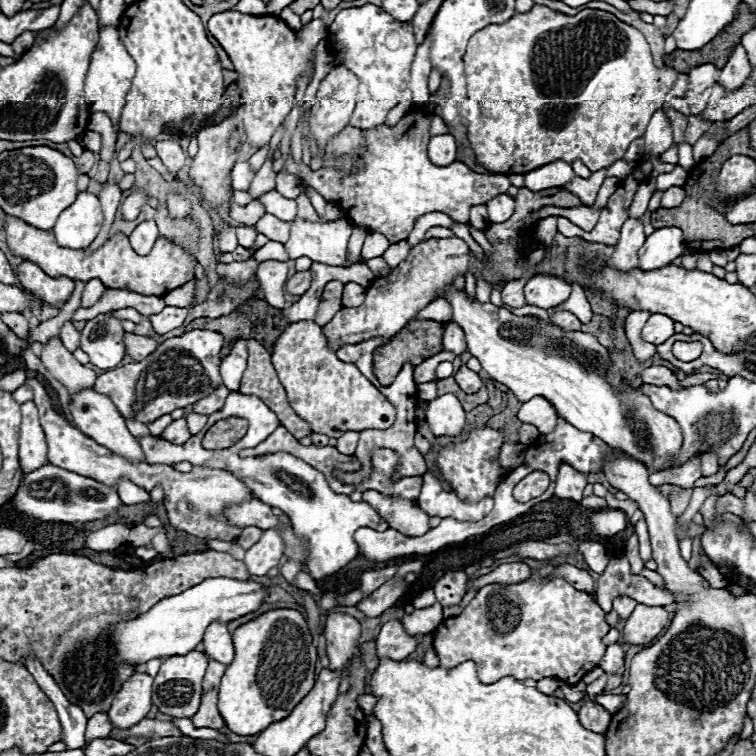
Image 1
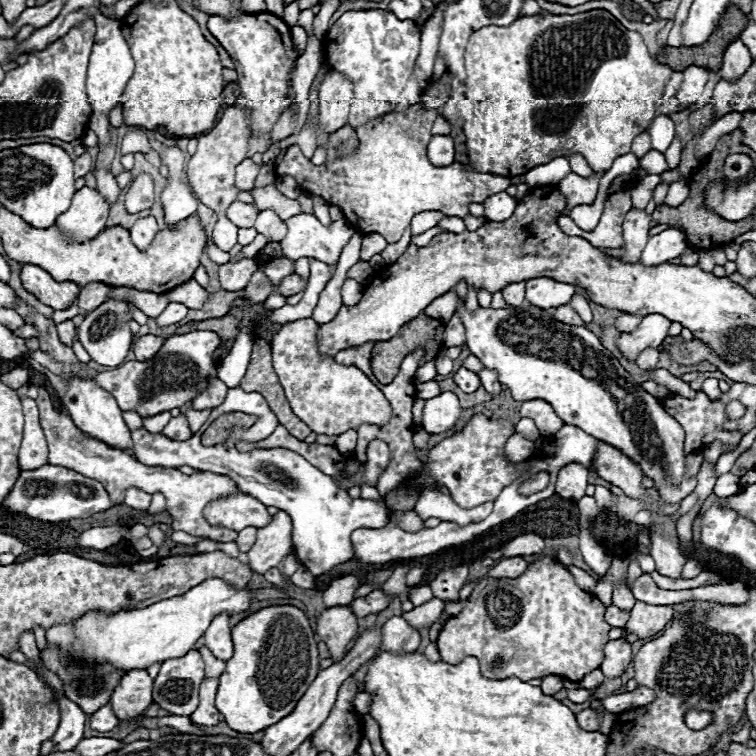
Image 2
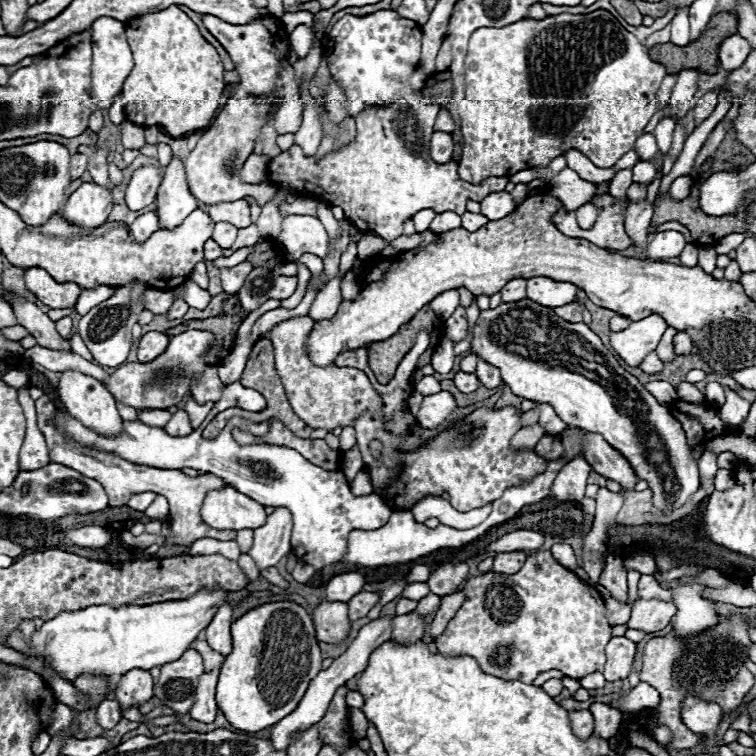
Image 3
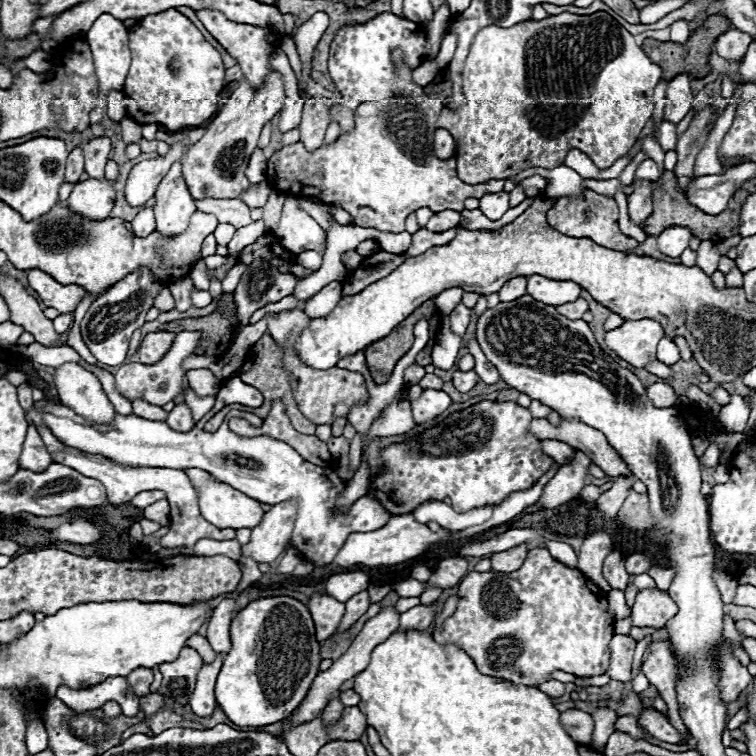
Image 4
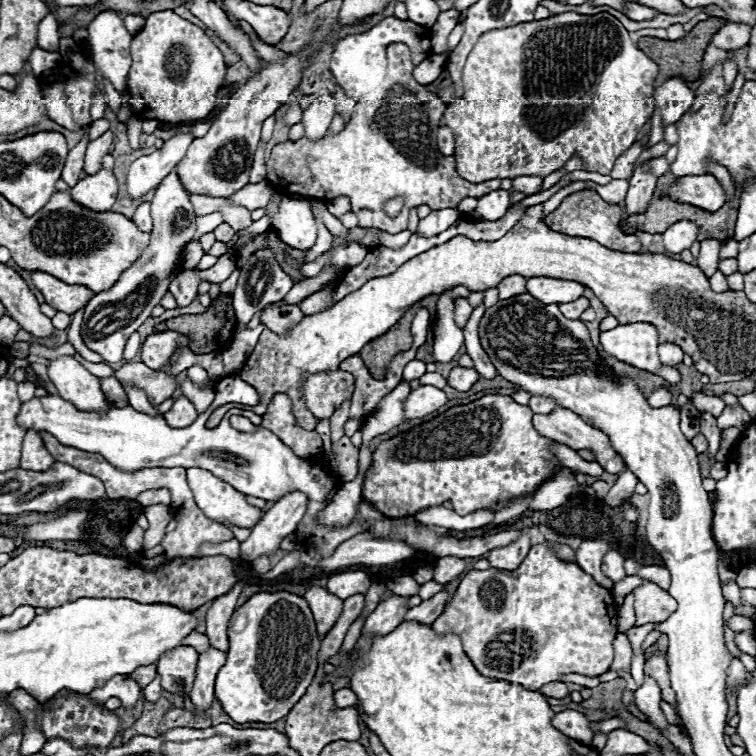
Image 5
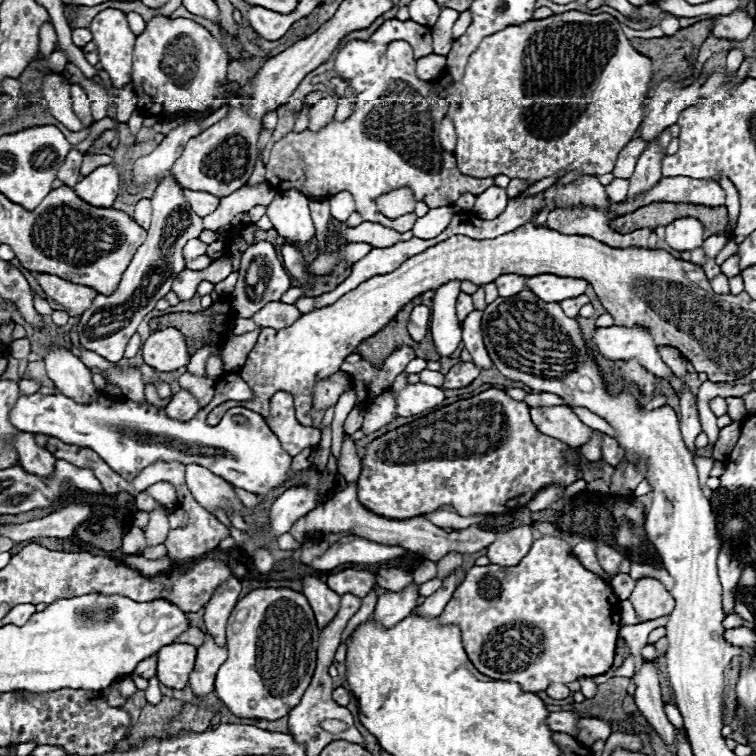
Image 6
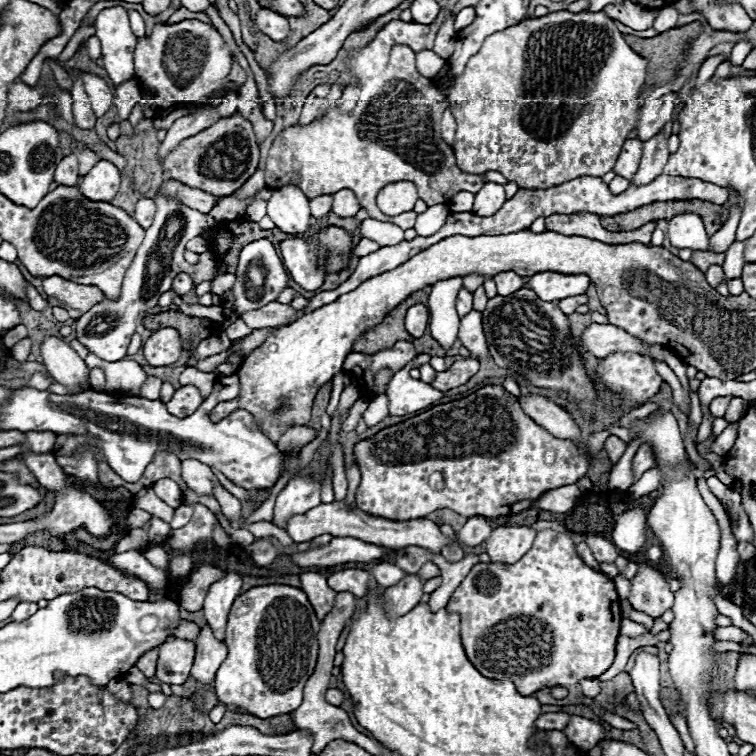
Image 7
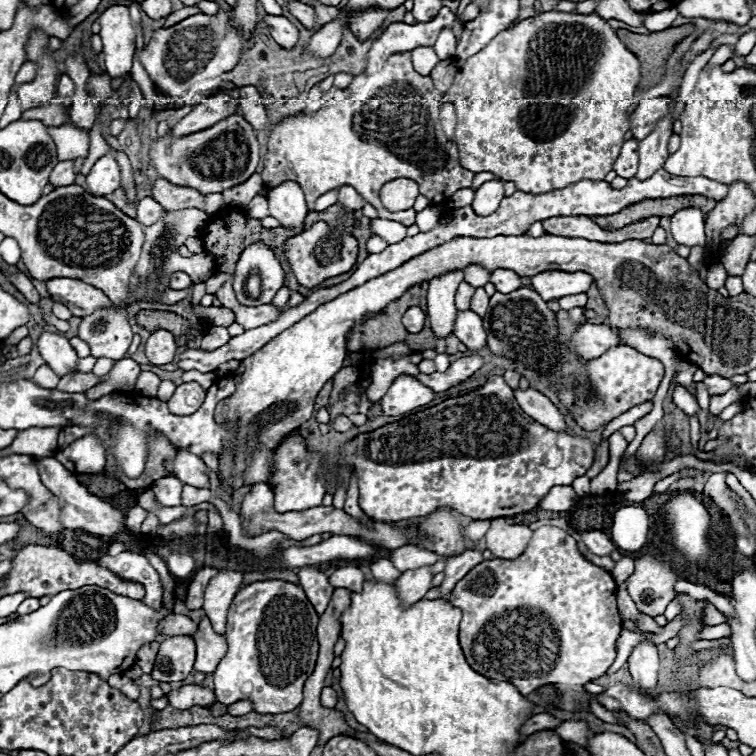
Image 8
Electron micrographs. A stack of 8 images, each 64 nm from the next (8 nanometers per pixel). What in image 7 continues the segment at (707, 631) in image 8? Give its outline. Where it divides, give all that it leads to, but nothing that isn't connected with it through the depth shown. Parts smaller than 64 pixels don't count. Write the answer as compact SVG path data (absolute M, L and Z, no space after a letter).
M718 626L716 630L712 630L712 636L714 636L716 640L732 640L732 642L750 640L750 636L744 634L744 630L736 628L736 626Z

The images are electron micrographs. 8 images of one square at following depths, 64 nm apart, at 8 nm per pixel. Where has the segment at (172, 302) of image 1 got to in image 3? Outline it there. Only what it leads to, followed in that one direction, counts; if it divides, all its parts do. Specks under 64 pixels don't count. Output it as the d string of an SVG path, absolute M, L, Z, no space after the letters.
M188 280L182 288L182 298L192 306L192 308L198 308L198 310L204 310L208 304L210 304L210 294L208 290L202 290L198 284L194 284L192 280Z

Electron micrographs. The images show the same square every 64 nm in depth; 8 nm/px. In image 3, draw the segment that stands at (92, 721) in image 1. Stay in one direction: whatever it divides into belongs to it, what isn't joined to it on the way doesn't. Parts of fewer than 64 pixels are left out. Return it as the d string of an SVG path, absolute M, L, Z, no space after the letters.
M104 700L104 702L100 702L100 706L96 708L96 712L98 712L96 714L96 722L102 728L112 728L122 718L122 712L120 712L120 706L116 704L116 700Z

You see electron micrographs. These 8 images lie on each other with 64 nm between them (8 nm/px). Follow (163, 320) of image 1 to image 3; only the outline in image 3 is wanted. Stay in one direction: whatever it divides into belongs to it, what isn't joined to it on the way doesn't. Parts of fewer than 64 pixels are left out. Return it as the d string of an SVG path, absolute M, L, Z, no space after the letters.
M178 296L178 298L174 300L174 304L172 304L172 308L168 310L166 316L168 316L168 318L182 318L182 316L188 312L188 308L190 308L190 306L186 304L186 300Z

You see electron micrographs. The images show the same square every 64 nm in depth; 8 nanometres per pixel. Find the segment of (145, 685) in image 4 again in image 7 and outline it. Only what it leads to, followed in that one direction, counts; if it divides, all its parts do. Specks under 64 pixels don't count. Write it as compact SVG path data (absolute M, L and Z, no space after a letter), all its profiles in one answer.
M152 648L148 652L144 652L144 656L140 656L140 660L136 662L136 666L150 678L154 676L154 670L156 670L156 656L158 656L158 648Z

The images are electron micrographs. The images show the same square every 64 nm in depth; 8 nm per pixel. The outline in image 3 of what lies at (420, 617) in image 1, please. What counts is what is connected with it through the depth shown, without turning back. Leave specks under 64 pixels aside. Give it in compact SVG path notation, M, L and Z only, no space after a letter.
M428 594L428 596L424 596L424 600L420 600L418 602L418 608L416 608L416 612L418 614L422 614L422 616L432 616L436 610L438 610L438 606L440 606L440 596L436 596L436 594Z

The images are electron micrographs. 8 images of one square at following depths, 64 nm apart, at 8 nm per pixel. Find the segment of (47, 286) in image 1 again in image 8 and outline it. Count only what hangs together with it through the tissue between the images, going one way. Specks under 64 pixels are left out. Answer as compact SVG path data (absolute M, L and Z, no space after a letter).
M52 278L46 282L52 300L80 308L80 316L88 316L96 308L108 308L112 302L98 288L78 278Z

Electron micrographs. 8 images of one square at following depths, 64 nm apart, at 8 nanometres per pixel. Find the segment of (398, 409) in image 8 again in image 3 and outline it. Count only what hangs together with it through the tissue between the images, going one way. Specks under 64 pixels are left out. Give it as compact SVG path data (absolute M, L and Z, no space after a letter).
M438 392L424 396L424 402L416 414L416 422L422 428L438 428L444 420L448 420L450 412L456 408L456 402L450 392Z

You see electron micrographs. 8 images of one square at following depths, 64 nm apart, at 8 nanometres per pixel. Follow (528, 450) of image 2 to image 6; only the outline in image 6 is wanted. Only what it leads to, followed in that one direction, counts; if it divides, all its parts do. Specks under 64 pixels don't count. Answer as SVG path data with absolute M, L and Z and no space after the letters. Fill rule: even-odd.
M532 406L530 416L542 434L558 438L572 448L580 448L592 436L592 428L582 424L578 416L566 406L550 406L550 408ZM604 436L604 440L602 440L602 458L608 464L618 466L624 458L624 448L620 448L620 444L616 444L616 440L612 436Z

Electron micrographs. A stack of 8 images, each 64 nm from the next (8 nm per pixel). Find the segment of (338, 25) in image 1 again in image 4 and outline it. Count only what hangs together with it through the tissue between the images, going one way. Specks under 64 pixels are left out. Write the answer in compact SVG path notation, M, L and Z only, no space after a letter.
M380 14L372 18L366 24L360 26L344 26L336 32L334 42L330 46L330 76L336 84L336 90L342 94L344 104L352 110L364 100L370 100L376 90L384 88L392 76L394 76L394 66L390 58L392 48L402 48L406 58L404 62L410 68L416 68L424 62L424 46L426 46L426 32L424 26L414 24L406 18L394 16L394 14Z

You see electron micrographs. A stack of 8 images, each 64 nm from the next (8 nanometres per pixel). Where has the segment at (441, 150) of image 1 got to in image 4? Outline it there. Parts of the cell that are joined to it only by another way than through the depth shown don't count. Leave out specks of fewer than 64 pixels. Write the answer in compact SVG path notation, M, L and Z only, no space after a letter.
M438 128L436 130L436 140L434 140L434 152L438 158L442 160L448 160L454 156L454 140L450 136L448 130L444 128Z

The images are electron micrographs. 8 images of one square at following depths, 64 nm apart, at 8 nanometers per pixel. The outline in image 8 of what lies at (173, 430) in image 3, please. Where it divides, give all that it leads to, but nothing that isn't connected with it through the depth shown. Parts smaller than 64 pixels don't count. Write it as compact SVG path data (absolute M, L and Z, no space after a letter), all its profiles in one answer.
M196 382L180 384L174 392L174 396L168 400L170 412L178 414L178 416L192 414L192 412L196 412L196 408L200 408L200 404L204 402L204 396L206 396L206 390L200 384L196 384Z

